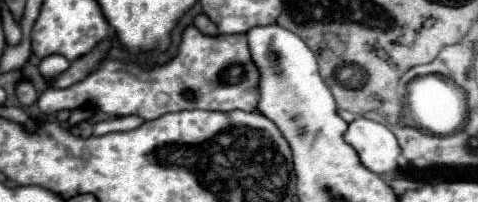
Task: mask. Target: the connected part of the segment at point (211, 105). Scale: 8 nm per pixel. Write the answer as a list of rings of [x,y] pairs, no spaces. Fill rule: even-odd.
[[[195,25],[185,27],[177,55],[155,67],[141,67],[139,63],[105,59],[99,69],[87,75],[83,81],[67,87],[53,89],[49,87],[39,97],[39,109],[47,115],[61,109],[93,107],[107,115],[139,115],[145,121],[157,119],[171,111],[183,109],[209,109],[209,111],[249,111],[259,113],[257,101],[257,65],[251,59],[247,37],[245,35],[217,35],[209,37],[201,33]]]

